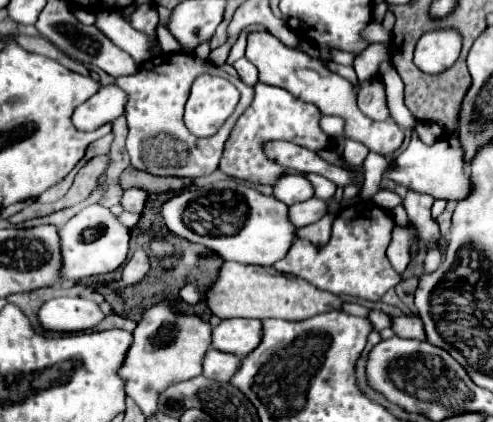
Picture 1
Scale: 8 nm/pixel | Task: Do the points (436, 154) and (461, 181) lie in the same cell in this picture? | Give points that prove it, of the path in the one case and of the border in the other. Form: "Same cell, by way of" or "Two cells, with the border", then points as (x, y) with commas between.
Same cell, by way of (442, 174)

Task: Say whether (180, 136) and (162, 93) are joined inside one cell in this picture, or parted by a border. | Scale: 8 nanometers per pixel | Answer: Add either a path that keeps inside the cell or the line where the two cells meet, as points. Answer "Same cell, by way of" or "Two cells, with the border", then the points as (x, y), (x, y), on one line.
Same cell, by way of (166, 115)

